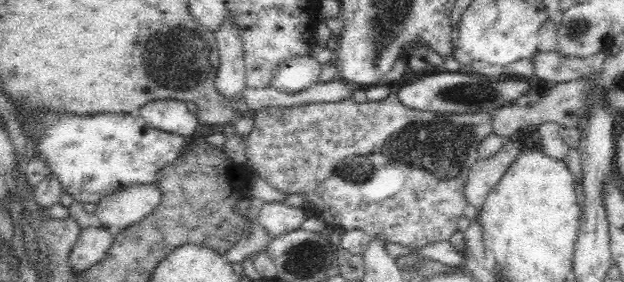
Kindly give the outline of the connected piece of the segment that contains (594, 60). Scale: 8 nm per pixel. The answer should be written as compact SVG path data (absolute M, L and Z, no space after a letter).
M536 52L532 56L536 79L544 79L548 83L561 83L582 79L586 74L601 70L606 52L591 54L587 57L569 57L560 53Z

